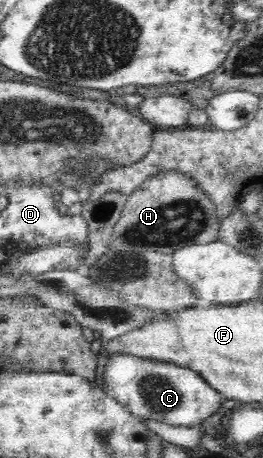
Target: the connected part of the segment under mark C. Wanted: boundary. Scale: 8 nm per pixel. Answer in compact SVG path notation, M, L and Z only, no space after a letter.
M114 353L108 356L102 375L102 389L114 398L122 407L126 408L135 418L139 420L156 420L170 426L192 428L196 423L202 424L222 403L222 397L212 389L198 373L185 367L178 367L173 363L161 363L153 359L141 359L132 355Z

